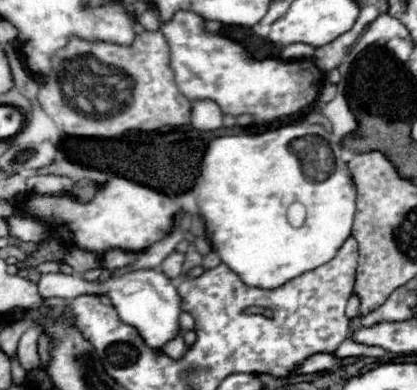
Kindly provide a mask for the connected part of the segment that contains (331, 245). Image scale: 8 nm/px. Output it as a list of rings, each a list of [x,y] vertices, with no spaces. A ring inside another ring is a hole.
[[[297,122],[255,134],[244,132],[235,136],[219,136],[211,140],[203,156],[201,162],[203,182],[197,202],[199,202],[199,212],[205,220],[207,238],[211,240],[211,246],[219,254],[221,262],[227,264],[247,286],[277,288],[287,280],[293,280],[299,274],[313,270],[335,258],[337,250],[351,236],[357,190],[349,174],[349,168],[341,160],[337,162],[337,166],[333,166],[331,178],[325,178],[325,182],[309,182],[309,178],[305,178],[301,170],[297,154],[289,150],[291,140],[303,138],[305,135],[307,131],[298,131]]]

